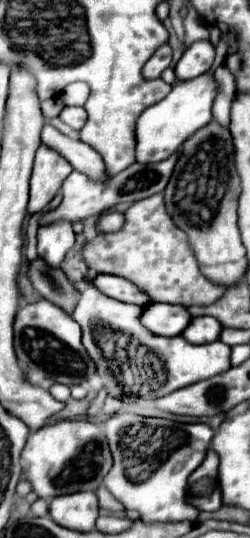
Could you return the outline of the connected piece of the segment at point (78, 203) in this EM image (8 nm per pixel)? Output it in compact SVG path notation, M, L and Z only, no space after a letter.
M177 153L171 155L167 161L159 161L159 163L151 163L151 165L133 163L131 167L117 173L115 177L109 177L107 181L93 181L93 179L85 177L83 173L73 171L61 187L61 193L63 193L61 205L55 211L43 213L39 219L39 225L51 225L51 223L61 221L61 219L69 221L69 223L77 223L77 221L83 221L87 217L99 217L119 203L133 203L133 201L151 197L155 193L161 193L167 187L167 181L171 177L171 169L175 167L175 161L177 161Z

